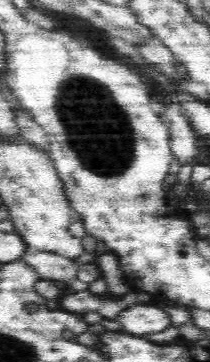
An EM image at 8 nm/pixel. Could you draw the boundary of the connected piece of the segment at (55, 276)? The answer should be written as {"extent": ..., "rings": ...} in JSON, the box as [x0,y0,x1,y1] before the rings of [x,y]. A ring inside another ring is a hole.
{"extent":[22,251,79,285],"rings":[[[26,251],[22,256],[40,276],[40,280],[49,280],[66,285],[79,279],[79,268],[71,258],[63,257],[51,251]]]}

